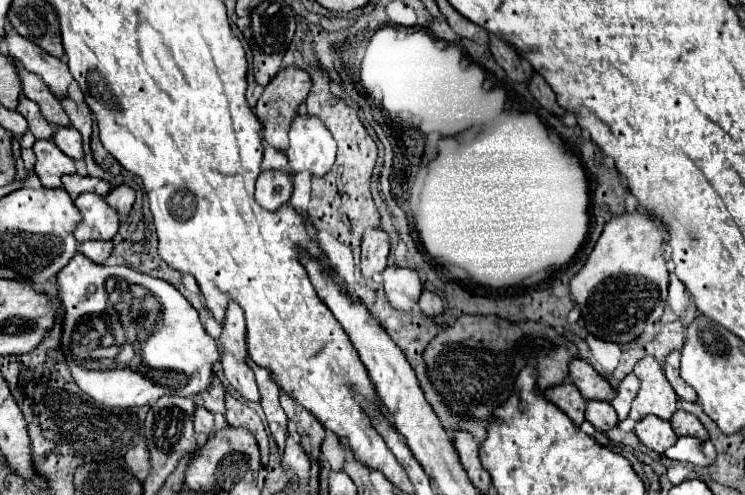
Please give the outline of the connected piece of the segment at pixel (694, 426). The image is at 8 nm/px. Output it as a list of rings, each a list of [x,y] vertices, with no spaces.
[[[677,410],[669,422],[671,422],[671,426],[673,426],[677,436],[695,436],[699,440],[707,440],[709,438],[709,434],[703,428],[703,424],[689,412]]]

